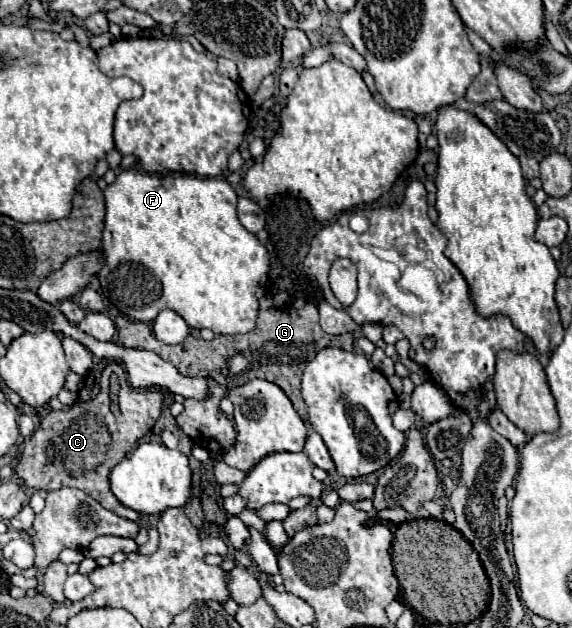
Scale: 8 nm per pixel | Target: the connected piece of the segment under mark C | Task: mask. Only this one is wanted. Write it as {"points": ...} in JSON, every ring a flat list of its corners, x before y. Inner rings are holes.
{"points":[[108,364,102,372,100,392,96,398,92,398,90,402,76,400,76,404,70,406,68,410,52,410,42,418,42,422,34,430,32,438,26,440,26,444,24,444,22,456,20,456,18,466,16,466,16,476,26,486,36,488,36,490,44,490,44,492,60,490,60,486,84,490,94,500,98,500,106,510,110,510,110,512,114,512,126,520,138,520,138,512,134,512,132,508,118,502,118,498,112,494,112,490,108,486,108,474,110,474,112,466,116,466,134,444,132,438,124,440,122,444,116,442,114,436,106,428,108,422,116,420,110,412,110,400,108,400,108,382,110,382,112,372,114,374,123,372,123,378,126,378,125,375,127,375,122,366],[100,420,104,422,104,426,100,426],[50,442,56,442,56,454,54,454,52,464,46,464,48,462,46,452,48,452]]}

